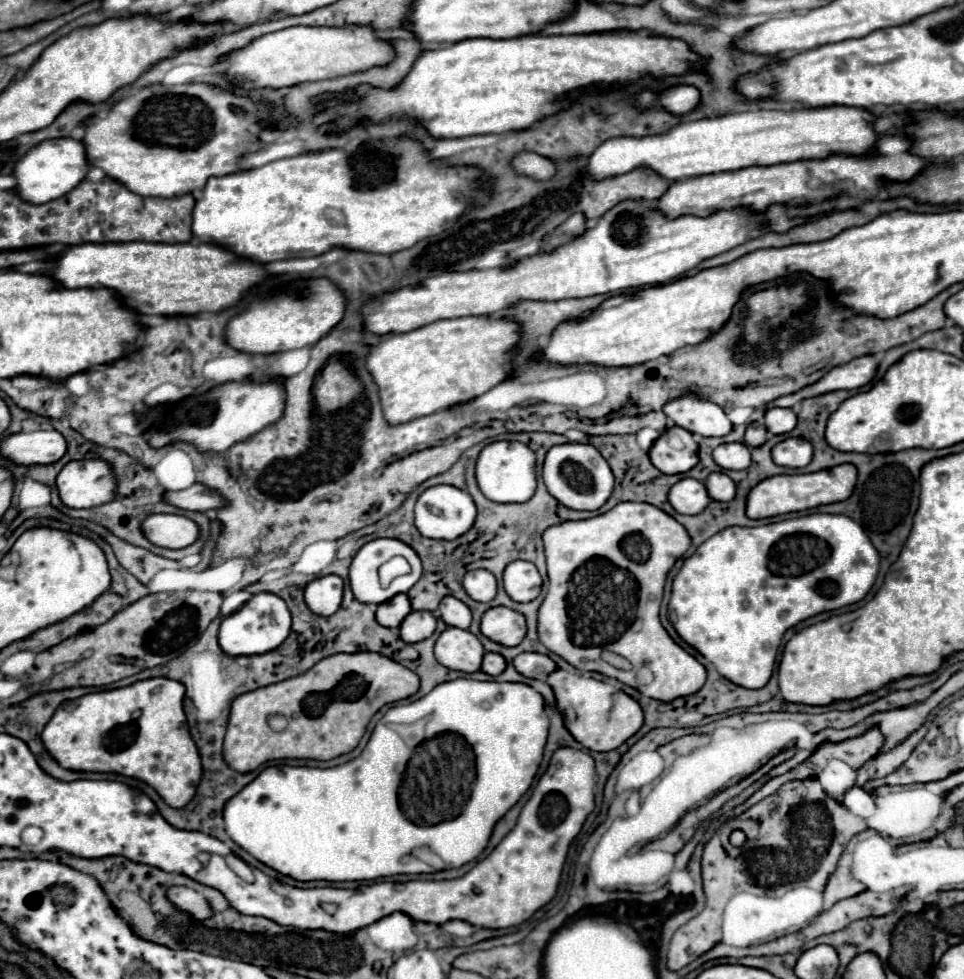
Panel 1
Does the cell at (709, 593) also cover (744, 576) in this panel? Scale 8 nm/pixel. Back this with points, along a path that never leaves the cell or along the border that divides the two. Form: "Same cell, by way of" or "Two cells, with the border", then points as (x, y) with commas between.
Same cell, by way of (726, 577)

